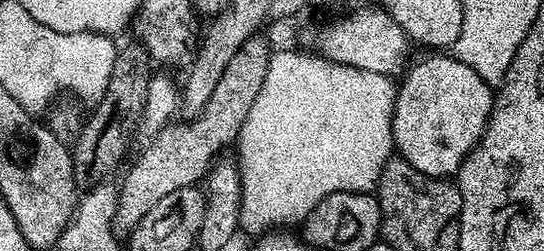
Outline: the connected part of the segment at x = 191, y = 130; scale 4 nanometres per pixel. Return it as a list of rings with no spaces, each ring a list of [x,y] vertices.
[[[255,35],[247,39],[244,47],[232,55],[232,60],[228,62],[228,67],[224,67],[224,76],[220,78],[220,83],[216,83],[216,91],[212,91],[208,103],[198,112],[197,117],[191,117],[177,123],[165,125],[154,137],[145,142],[146,150],[139,155],[134,166],[126,173],[122,185],[117,186],[118,202],[116,203],[116,215],[114,216],[114,228],[119,234],[129,234],[164,199],[164,195],[172,195],[172,191],[177,189],[189,189],[197,186],[210,171],[210,166],[215,164],[218,151],[222,145],[235,142],[238,132],[242,129],[244,119],[248,119],[248,111],[252,111],[252,103],[256,103],[256,95],[260,95],[260,87],[264,87],[264,79],[268,76],[268,63],[272,46],[262,38],[262,35]]]

